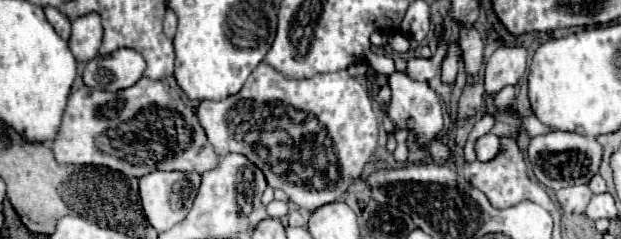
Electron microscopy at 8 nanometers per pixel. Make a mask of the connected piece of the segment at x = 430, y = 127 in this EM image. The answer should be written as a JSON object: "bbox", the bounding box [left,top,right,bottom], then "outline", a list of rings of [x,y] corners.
{"bbox":[389,72,451,162],"outline":[[[403,72],[393,74],[393,96],[389,106],[389,118],[395,122],[395,126],[405,126],[417,134],[417,142],[427,144],[431,150],[431,156],[435,162],[445,162],[451,154],[451,150],[445,144],[439,144],[435,138],[443,128],[443,110],[441,102],[437,98],[437,92],[427,82],[415,82]]]}

